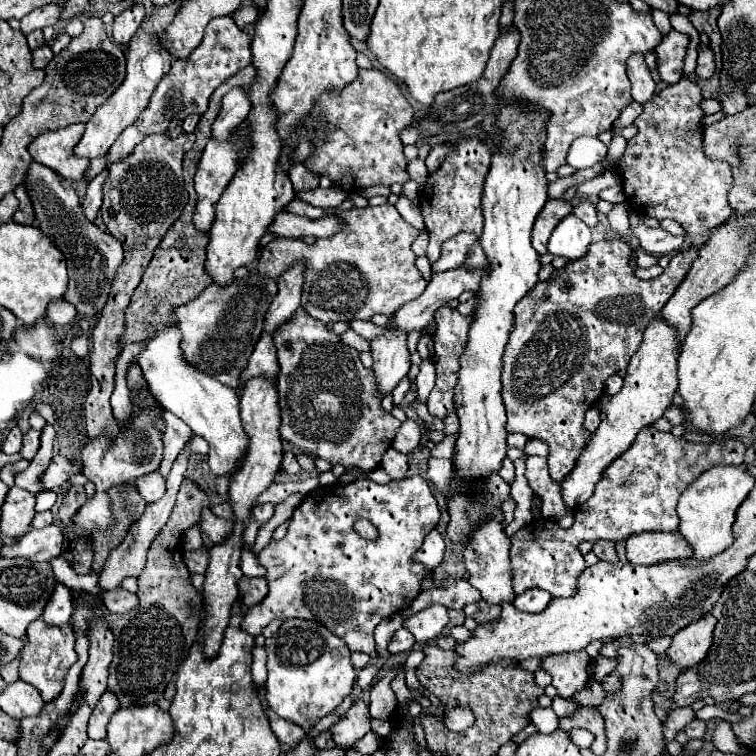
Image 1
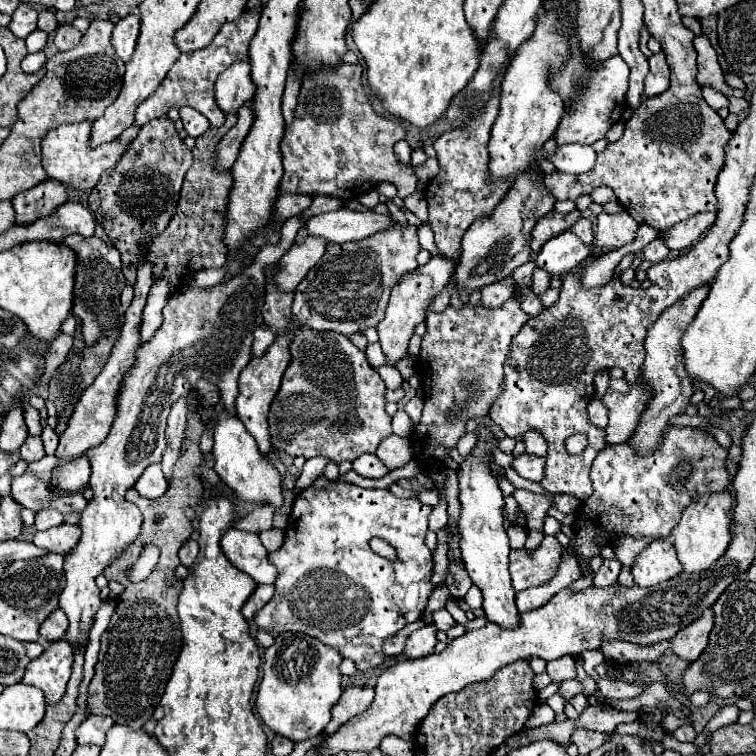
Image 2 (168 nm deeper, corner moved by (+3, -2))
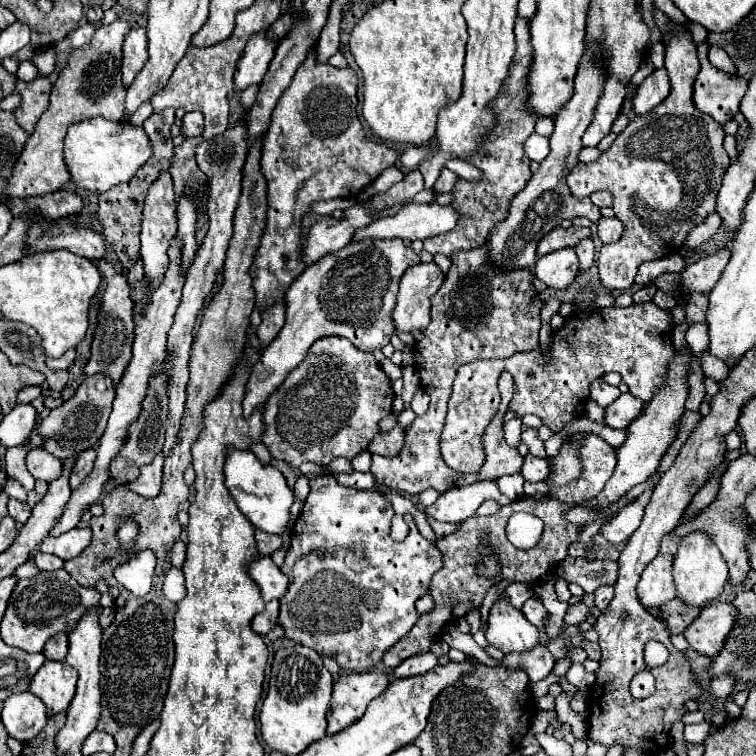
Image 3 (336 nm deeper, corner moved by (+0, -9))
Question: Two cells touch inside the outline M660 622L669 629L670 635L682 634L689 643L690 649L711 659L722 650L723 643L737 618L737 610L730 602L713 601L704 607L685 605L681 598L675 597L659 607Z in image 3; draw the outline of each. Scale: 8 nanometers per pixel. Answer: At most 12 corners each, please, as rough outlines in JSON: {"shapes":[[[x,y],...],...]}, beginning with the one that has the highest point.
{"shapes":[[[675,597],[659,607],[670,635],[682,634],[702,607]],[[708,602],[682,635],[713,659],[736,618],[732,603]]]}

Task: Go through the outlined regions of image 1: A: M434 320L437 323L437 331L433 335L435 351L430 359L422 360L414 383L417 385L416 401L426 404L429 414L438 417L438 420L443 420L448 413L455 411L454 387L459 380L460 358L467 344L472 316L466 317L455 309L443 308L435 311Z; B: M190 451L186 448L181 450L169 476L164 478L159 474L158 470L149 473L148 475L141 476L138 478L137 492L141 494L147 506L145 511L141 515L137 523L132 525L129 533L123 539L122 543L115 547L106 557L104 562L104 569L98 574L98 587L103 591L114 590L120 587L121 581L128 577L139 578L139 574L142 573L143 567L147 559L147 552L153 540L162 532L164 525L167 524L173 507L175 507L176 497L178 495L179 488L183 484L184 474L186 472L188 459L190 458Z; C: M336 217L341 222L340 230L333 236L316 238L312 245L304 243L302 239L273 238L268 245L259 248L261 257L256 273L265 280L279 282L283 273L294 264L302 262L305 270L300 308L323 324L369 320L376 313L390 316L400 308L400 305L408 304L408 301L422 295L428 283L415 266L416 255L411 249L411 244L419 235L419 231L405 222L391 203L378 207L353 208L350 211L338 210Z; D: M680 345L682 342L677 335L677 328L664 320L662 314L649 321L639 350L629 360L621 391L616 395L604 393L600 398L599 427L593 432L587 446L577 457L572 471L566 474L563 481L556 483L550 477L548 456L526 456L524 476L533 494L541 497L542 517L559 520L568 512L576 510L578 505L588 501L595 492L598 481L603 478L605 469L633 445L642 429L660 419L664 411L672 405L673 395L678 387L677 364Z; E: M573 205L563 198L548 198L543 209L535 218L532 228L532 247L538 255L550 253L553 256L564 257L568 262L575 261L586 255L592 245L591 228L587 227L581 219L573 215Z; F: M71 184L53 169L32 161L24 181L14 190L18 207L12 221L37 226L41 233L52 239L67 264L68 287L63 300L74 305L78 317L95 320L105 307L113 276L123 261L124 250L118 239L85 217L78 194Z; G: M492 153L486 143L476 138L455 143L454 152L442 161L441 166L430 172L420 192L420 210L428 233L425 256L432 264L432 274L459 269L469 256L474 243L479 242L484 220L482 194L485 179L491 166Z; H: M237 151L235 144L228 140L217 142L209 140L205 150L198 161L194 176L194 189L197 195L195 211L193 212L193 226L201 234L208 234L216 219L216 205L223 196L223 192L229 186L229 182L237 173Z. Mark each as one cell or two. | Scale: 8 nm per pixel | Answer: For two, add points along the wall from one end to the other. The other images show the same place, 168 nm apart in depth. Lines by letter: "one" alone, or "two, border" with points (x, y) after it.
A: two, border (430, 359), (435, 370), (435, 379), (427, 395), (426, 403)
B: two, border (166, 478), (165, 490), (162, 495), (157, 500), (147, 504)
C: one
D: two, border (560, 483), (560, 497), (571, 510)
E: two, border (572, 212), (566, 215), (550, 232), (546, 244), (548, 252)
F: two, border (22, 184), (31, 203), (34, 225)
G: two, border (477, 236), (473, 232), (468, 231), (454, 234), (442, 243), (439, 256), (432, 264)
H: one

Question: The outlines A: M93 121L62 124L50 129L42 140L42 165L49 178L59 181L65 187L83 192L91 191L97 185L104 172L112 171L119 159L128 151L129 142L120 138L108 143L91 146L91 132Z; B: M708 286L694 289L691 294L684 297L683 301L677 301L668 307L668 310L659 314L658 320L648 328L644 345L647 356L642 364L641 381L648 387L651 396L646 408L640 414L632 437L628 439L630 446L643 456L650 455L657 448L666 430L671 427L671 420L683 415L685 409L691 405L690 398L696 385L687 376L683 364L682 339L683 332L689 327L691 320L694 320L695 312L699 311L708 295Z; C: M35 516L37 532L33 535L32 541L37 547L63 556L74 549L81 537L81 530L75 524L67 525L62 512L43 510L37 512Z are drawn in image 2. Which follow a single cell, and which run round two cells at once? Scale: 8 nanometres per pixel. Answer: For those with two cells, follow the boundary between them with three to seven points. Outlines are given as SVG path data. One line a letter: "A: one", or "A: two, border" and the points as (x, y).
A: one
B: one
C: two, border (64, 523), (50, 527), (37, 531)

